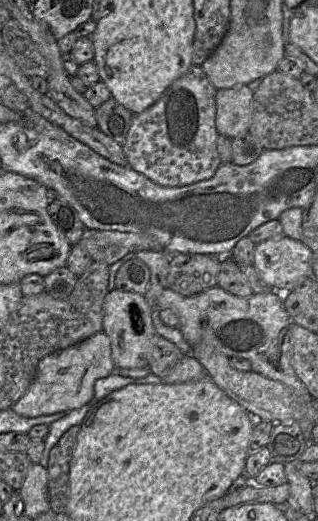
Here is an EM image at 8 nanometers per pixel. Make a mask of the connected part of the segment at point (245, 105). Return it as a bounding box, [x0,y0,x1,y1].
[216,85,254,139]

